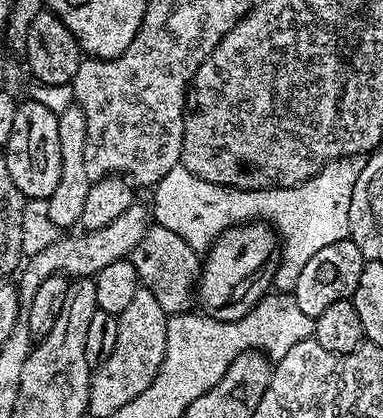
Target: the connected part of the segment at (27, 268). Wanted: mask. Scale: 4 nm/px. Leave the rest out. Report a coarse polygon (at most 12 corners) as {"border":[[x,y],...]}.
{"border":[[133,202],[96,232],[65,235],[31,256],[21,305],[57,274],[92,278],[131,257],[149,227]]}

